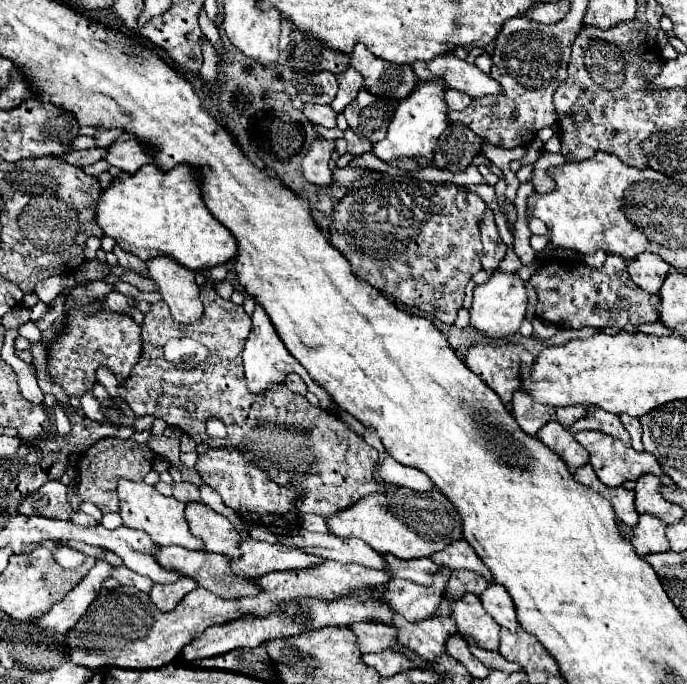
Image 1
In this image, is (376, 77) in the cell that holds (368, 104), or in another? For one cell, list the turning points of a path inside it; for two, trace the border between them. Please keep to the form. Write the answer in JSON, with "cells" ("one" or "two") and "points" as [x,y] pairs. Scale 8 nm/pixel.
{"cells":"two","points":[[363,86],[374,95],[379,95],[380,97],[388,98],[389,100],[400,101]]}

